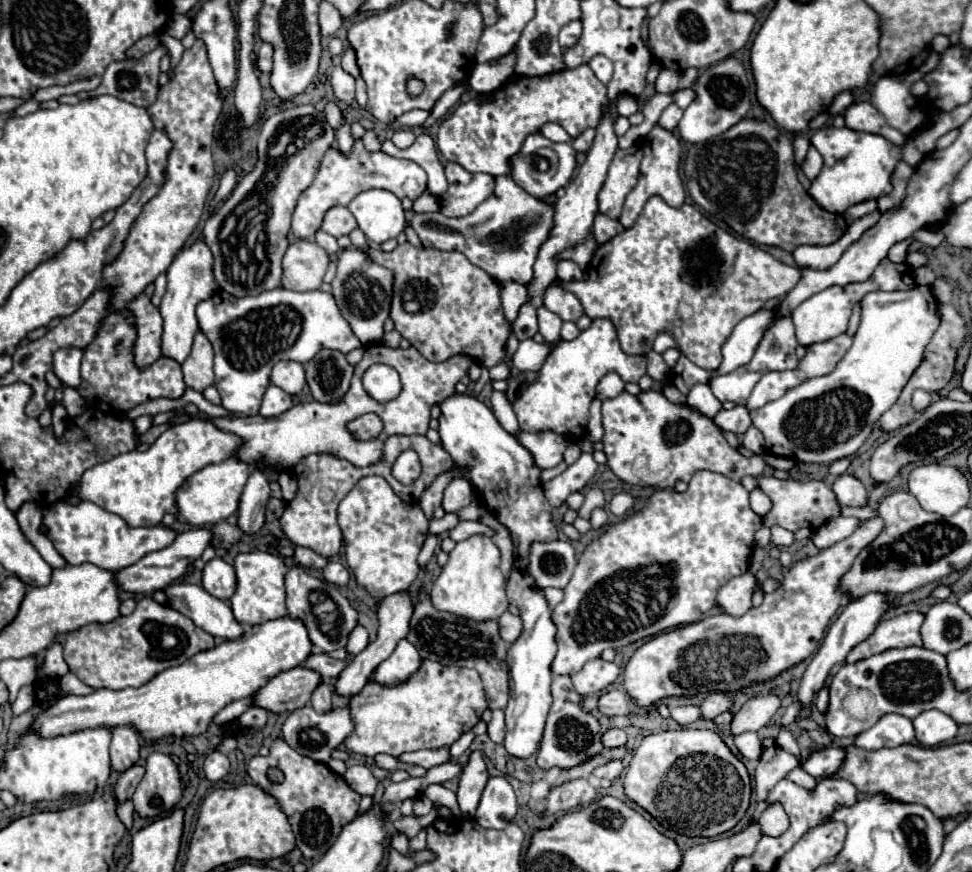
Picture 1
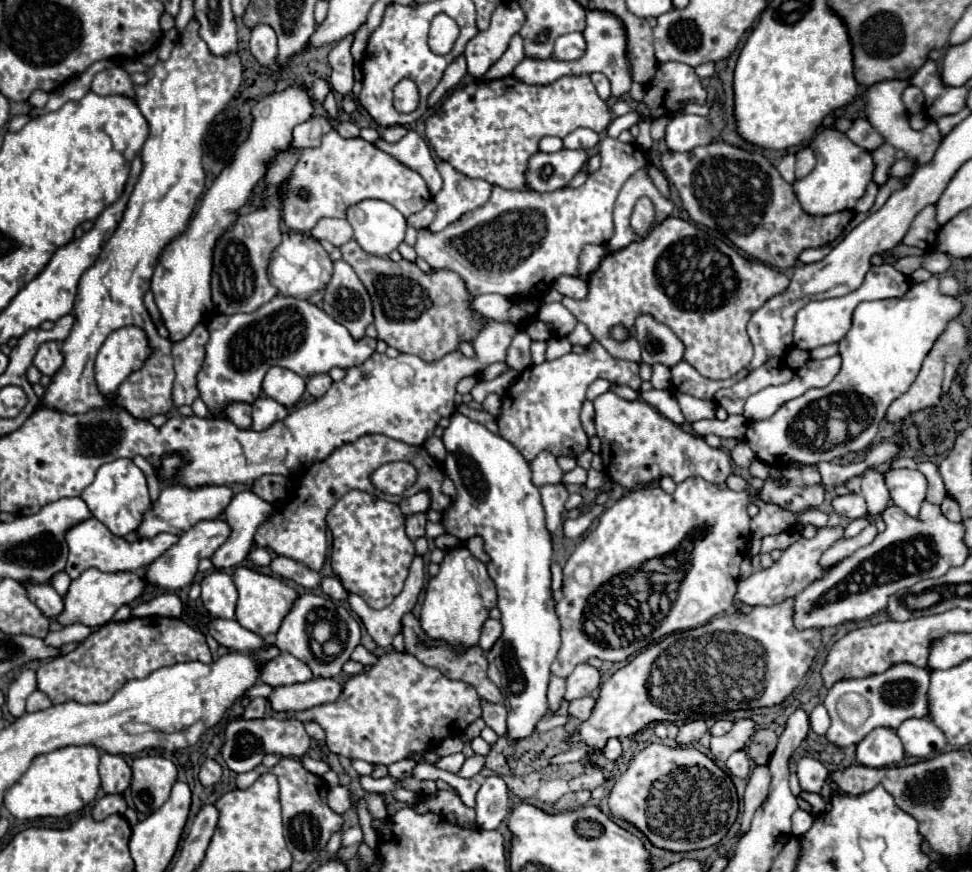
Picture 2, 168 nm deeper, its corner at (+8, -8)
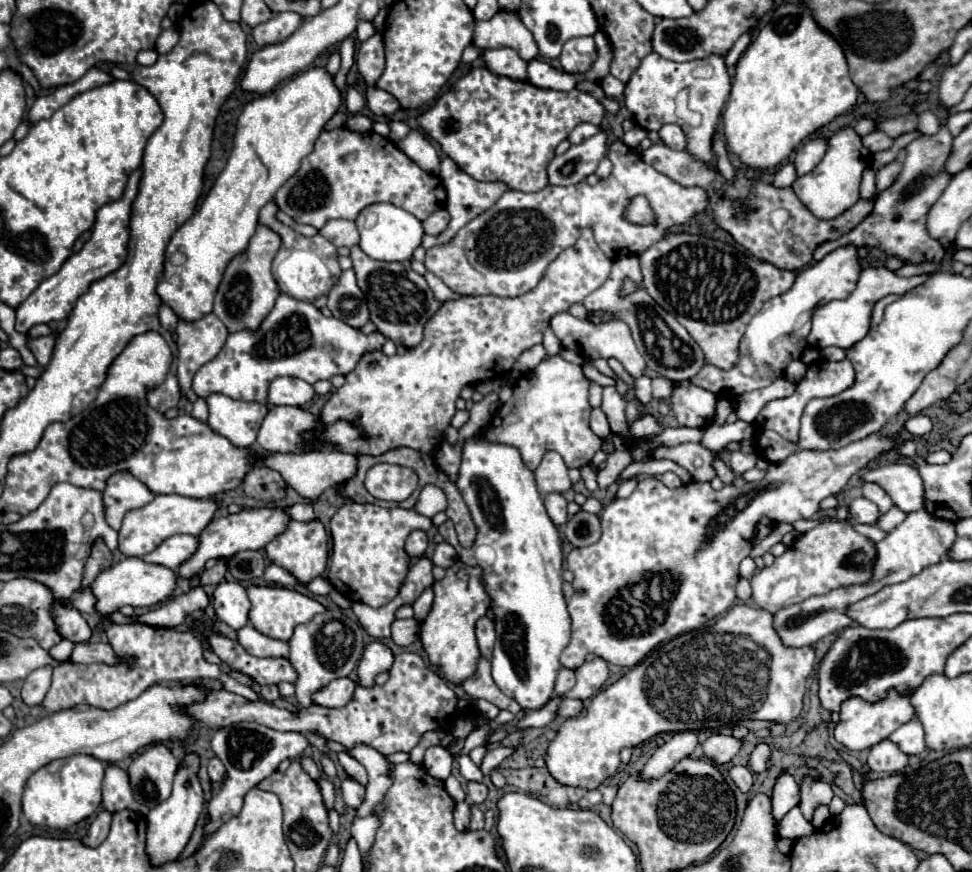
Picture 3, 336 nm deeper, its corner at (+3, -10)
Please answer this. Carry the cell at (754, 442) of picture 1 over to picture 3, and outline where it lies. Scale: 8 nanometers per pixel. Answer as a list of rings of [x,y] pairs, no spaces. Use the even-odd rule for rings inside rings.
[[[732,452],[730,454],[730,468],[740,476],[744,474],[746,470],[754,468],[756,466],[756,454],[746,454],[746,452]]]

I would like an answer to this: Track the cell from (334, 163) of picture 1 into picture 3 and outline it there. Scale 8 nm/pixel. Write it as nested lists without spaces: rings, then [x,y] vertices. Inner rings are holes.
[[[338,128],[318,136],[314,150],[302,160],[300,170],[276,192],[274,202],[298,224],[310,224],[320,230],[332,218],[356,220],[362,208],[376,202],[390,202],[424,220],[444,206],[446,192],[438,176],[414,164],[392,140],[376,132],[358,134]]]

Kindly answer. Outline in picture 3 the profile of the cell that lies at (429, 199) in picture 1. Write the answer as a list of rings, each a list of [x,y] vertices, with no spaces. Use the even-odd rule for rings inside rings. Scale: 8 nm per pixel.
[[[440,208],[440,210],[436,210],[434,214],[430,214],[430,216],[422,222],[422,226],[424,226],[424,232],[426,232],[426,234],[440,234],[440,232],[448,226],[448,222],[450,222],[448,210],[446,210],[446,208]]]

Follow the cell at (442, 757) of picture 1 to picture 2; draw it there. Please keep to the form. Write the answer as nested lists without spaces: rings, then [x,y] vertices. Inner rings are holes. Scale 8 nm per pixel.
[[[457,752],[457,754],[451,754],[451,756],[445,756],[445,758],[441,758],[439,762],[437,762],[437,766],[439,768],[443,768],[443,770],[449,770],[449,772],[459,772],[459,768],[463,766],[463,762],[465,762],[465,756],[461,754],[461,752]]]

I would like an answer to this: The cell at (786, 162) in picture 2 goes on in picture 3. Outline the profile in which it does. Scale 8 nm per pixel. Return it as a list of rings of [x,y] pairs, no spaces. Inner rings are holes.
[[[782,164],[782,168],[776,172],[776,176],[774,176],[774,186],[792,186],[794,184],[794,180],[796,180],[798,176],[796,176],[796,168],[794,168],[794,164]]]

